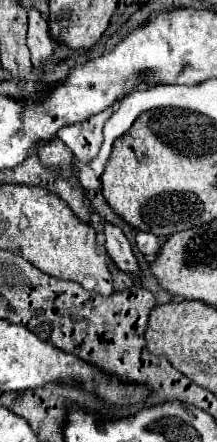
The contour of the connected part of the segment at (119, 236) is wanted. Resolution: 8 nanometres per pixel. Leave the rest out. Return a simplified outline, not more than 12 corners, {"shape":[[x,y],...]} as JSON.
{"shape":[[104,225],[106,251],[118,269],[140,275],[140,265],[126,235]]}

